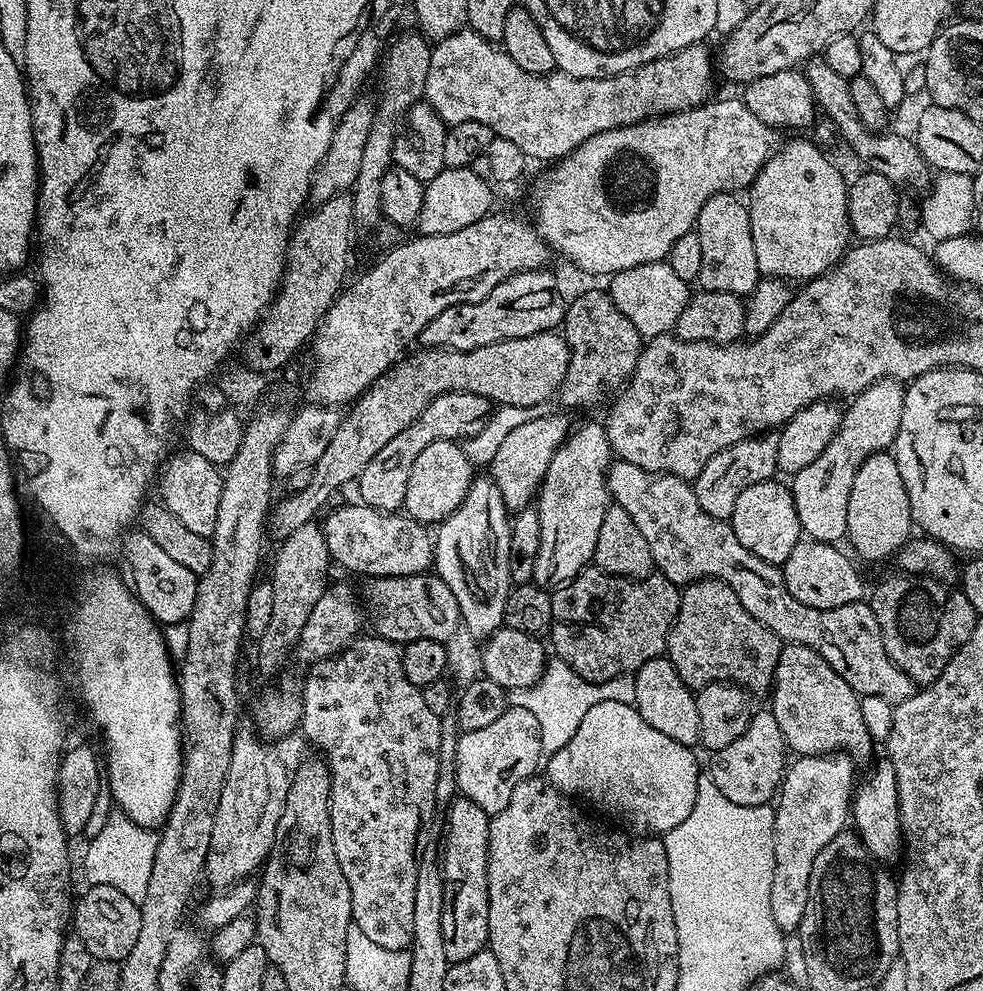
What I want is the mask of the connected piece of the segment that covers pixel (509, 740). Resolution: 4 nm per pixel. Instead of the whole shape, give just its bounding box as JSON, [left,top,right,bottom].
[456,706,541,818]

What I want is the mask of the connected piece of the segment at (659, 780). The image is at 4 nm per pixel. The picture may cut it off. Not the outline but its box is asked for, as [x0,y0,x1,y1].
[546,700,702,834]

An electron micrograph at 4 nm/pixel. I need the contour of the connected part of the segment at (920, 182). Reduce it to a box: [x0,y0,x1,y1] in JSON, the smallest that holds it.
[803,58,930,189]

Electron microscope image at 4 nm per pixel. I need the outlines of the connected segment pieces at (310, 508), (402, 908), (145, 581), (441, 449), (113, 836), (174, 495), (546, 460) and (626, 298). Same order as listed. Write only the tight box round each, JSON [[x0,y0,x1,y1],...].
[[271,330,570,538],[298,634,440,952],[122,530,198,625],[403,440,474,525],[84,811,157,904],[158,450,224,537],[490,416,570,510],[606,262,690,338]]

